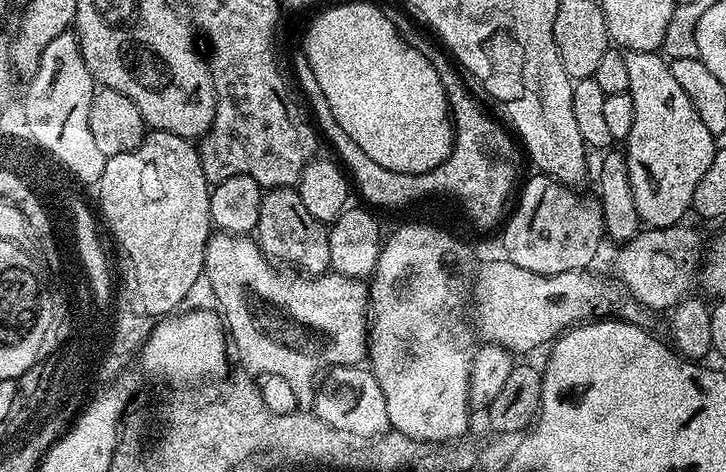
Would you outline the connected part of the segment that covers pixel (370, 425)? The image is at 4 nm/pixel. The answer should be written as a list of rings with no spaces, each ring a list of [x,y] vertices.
[[[347,364],[331,369],[327,373],[324,385],[316,396],[314,413],[318,419],[338,430],[364,436],[382,435],[389,431],[390,425],[386,414],[386,396],[378,386],[378,378],[367,367]]]

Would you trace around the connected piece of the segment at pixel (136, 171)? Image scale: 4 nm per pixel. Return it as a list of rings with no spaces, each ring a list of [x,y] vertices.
[[[155,130],[149,131],[147,135],[145,135],[144,141],[139,144],[139,146],[134,150],[130,150],[126,154],[114,154],[113,156],[107,157],[107,159],[105,159],[104,169],[102,170],[102,178],[100,179],[100,183],[98,185],[98,191],[100,191],[100,210],[98,208],[99,215],[102,217],[102,220],[102,215],[104,215],[104,220],[106,223],[108,223],[109,230],[112,231],[112,240],[114,243],[116,243],[116,252],[118,255],[120,255],[120,274],[118,270],[118,284],[119,287],[120,284],[122,287],[124,287],[124,296],[126,299],[128,299],[128,301],[126,301],[127,307],[136,311],[140,315],[151,316],[153,318],[163,318],[169,314],[175,313],[177,309],[179,309],[181,305],[183,305],[180,303],[182,303],[183,300],[191,294],[192,287],[194,287],[198,282],[201,283],[202,277],[204,275],[204,251],[206,250],[206,246],[208,245],[209,235],[214,228],[212,219],[210,218],[210,185],[208,179],[206,178],[206,174],[202,174],[202,162],[200,161],[200,154],[197,145],[191,140],[185,140],[183,136],[179,136],[178,134],[158,132]]]

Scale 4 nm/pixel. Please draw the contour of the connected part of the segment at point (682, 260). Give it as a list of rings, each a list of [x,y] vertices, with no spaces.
[[[683,223],[669,228],[645,227],[636,233],[633,240],[619,245],[620,253],[616,256],[619,279],[633,289],[640,301],[653,313],[660,314],[660,311],[663,313],[672,309],[689,295],[692,280],[694,284],[694,269],[702,252],[702,244],[700,248],[700,236],[694,229],[684,227]]]

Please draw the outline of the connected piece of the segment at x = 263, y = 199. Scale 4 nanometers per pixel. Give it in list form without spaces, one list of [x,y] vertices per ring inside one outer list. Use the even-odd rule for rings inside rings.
[[[295,187],[269,188],[260,197],[258,222],[254,239],[269,260],[280,266],[291,266],[309,276],[318,276],[330,268],[328,228],[302,203]]]

